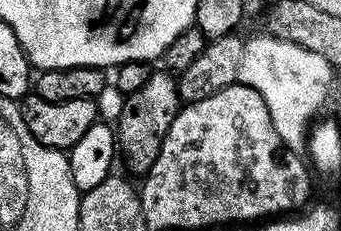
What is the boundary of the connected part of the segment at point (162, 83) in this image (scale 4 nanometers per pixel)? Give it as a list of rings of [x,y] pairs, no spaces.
[[[153,71],[143,87],[138,87],[138,91],[125,96],[121,114],[114,122],[114,132],[119,156],[124,156],[124,165],[129,169],[129,174],[146,175],[150,167],[154,167],[154,159],[158,159],[158,151],[162,151],[162,139],[166,139],[170,123],[174,123],[182,108],[176,83],[177,78],[173,74]]]

